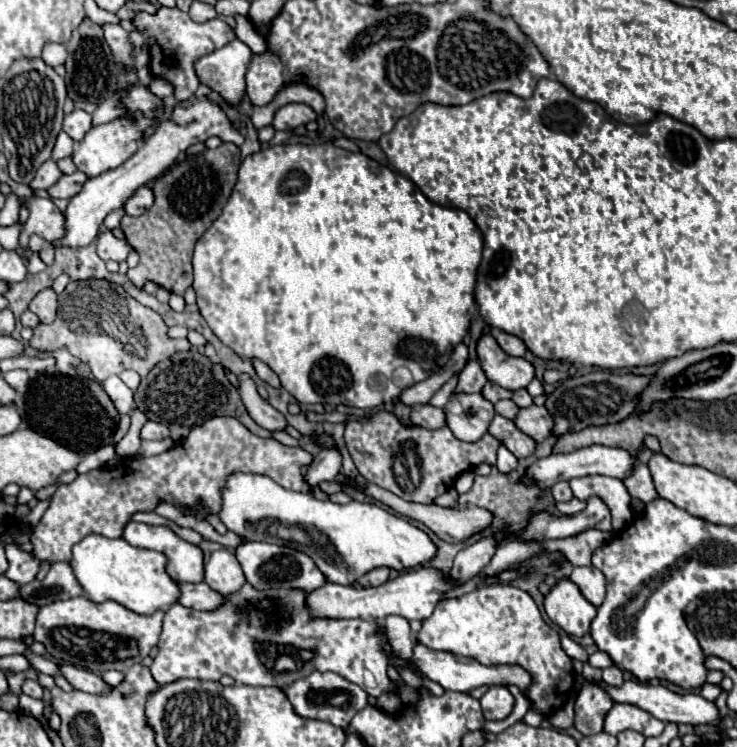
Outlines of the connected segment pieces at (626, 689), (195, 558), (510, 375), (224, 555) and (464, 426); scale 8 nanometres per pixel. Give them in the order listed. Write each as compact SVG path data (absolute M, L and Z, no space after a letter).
M604 680L594 682L596 686L600 686L614 702L624 702L624 704L634 704L640 706L642 710L650 712L652 716L656 716L662 722L676 722L676 724L694 724L694 726L702 726L702 724L718 724L720 722L720 714L718 708L714 706L714 702L704 700L698 693L687 692L685 694L676 694L672 690L668 690L662 684L642 684L636 680L626 680L622 686L608 686Z
M130 522L122 538L138 548L156 550L166 556L166 572L176 582L204 582L202 550L196 544L182 540L168 526L148 526Z
M488 328L478 342L478 358L488 380L512 392L526 388L536 376L536 370L528 360L504 354Z
M226 548L212 552L210 560L206 562L206 584L212 590L226 596L240 590L244 582L246 578L234 552L226 552Z
M454 392L444 406L446 426L458 440L476 442L490 426L494 418L494 404L488 402L480 392L466 394Z

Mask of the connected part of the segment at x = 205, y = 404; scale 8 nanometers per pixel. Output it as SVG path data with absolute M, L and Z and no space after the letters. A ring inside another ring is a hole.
M194 348L188 352L174 354L164 362L158 362L136 388L134 406L142 410L148 416L148 420L168 426L174 442L184 440L192 426L200 426L200 422L206 422L214 416L232 416L238 422L242 422L252 434L270 438L270 432L262 426L256 426L256 422L252 422L250 414L244 410L240 394L226 378L222 364L210 362L210 358L196 352Z

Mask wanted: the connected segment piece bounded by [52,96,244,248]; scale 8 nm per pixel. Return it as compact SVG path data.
M192 96L184 102L176 102L172 116L168 120L164 120L158 130L138 148L138 152L128 158L120 168L108 170L96 178L90 178L82 190L70 198L66 210L64 210L64 238L58 238L56 242L52 242L52 246L72 246L72 248L82 248L88 246L90 242L94 242L94 238L98 236L98 228L102 224L102 220L116 208L122 208L124 202L144 184L156 180L176 158L180 152L184 152L190 144L196 142L204 142L212 136L218 136L220 140L232 140L236 146L242 146L244 136L232 126L232 122L228 120L226 112L214 104L210 98L202 96Z

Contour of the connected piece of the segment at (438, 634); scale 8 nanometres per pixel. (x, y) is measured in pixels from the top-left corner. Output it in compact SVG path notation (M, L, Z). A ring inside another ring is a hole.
M510 584L480 586L460 598L440 600L432 616L422 620L416 640L430 650L476 658L484 666L520 664L534 676L534 684L526 692L532 710L546 716L564 704L566 692L572 688L574 668L560 644L558 632L544 622L532 596Z

